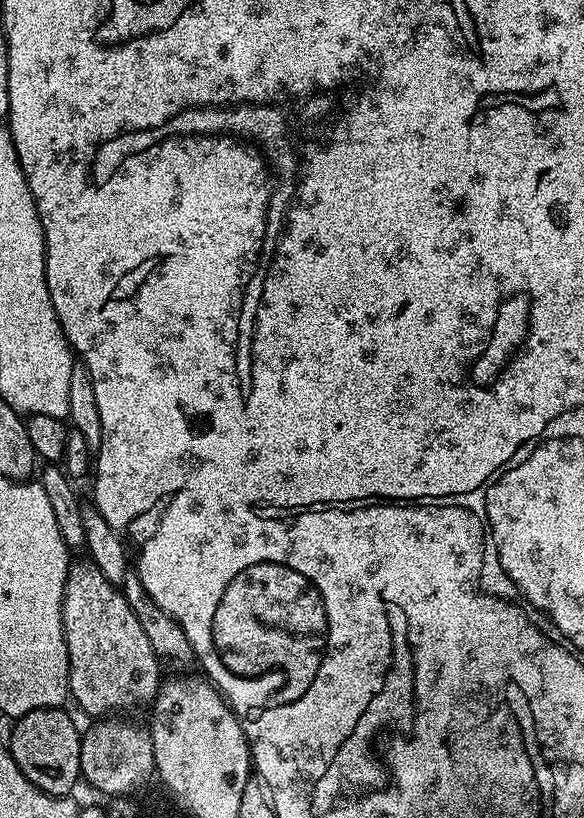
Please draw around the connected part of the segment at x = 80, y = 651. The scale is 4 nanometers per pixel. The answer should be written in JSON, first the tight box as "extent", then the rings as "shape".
{"extent":[62,562,162,718],"shape":[[[91,562],[73,563],[68,570],[64,601],[62,602],[62,622],[68,650],[68,690],[71,699],[92,718],[112,718],[117,714],[132,714],[139,708],[147,709],[160,692],[162,661],[156,655],[154,646],[146,639],[146,633],[134,618],[134,610],[126,602],[123,591],[111,584]]]}

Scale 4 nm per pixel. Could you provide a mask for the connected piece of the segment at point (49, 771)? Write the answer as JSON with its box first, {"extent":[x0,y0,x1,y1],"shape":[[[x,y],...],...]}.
{"extent":[6,708,81,796],"shape":[[[43,708],[34,710],[30,714],[19,717],[12,728],[12,737],[6,740],[8,750],[11,752],[14,762],[26,774],[26,778],[35,788],[40,788],[52,796],[67,796],[73,790],[72,787],[81,783],[80,775],[80,738],[81,729],[76,729],[76,724],[67,716],[64,708]]]}

